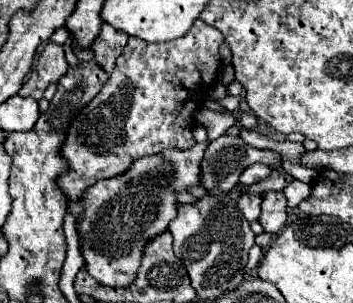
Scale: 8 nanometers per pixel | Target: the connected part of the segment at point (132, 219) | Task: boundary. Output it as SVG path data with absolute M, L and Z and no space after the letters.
M196 143L188 151L176 147L136 159L124 175L94 183L80 197L82 217L76 219L80 253L86 261L86 271L106 287L130 287L138 275L140 259L146 243L168 231L168 223L178 213L178 193L190 191L200 183L200 163L206 145Z

